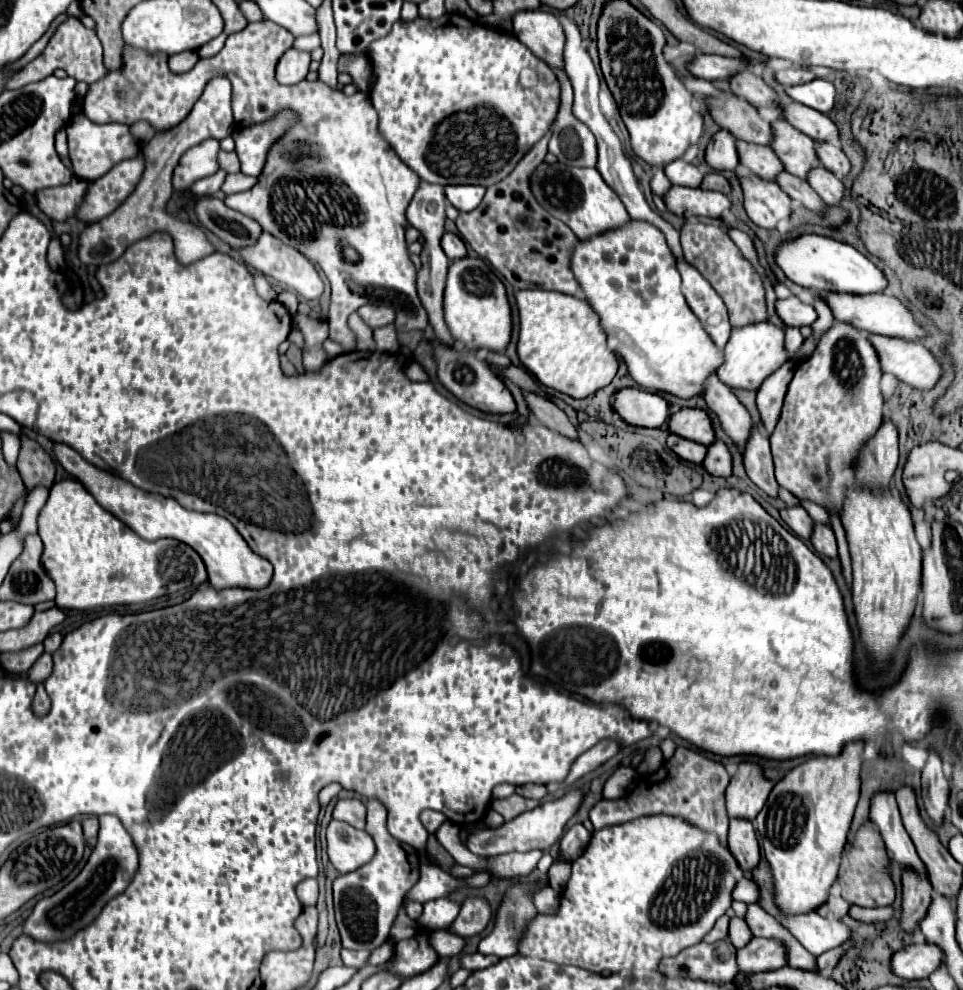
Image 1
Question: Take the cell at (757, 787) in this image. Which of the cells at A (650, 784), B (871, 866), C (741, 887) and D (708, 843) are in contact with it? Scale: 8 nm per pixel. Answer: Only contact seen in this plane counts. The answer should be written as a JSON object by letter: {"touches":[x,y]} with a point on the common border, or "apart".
{"A":{"touches":[724,798]},"B":"apart","C":"apart","D":"apart"}

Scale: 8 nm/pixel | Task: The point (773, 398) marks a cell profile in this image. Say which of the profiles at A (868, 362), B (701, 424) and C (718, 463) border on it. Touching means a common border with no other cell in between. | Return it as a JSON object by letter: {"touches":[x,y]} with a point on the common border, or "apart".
{"A":{"touches":[783,400]},"B":"apart","C":"apart"}

